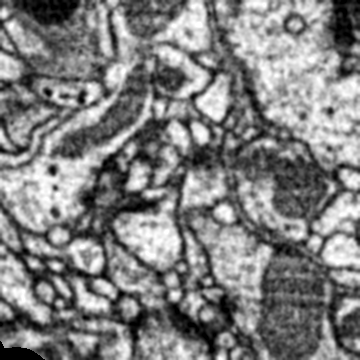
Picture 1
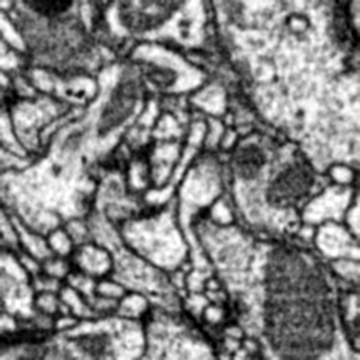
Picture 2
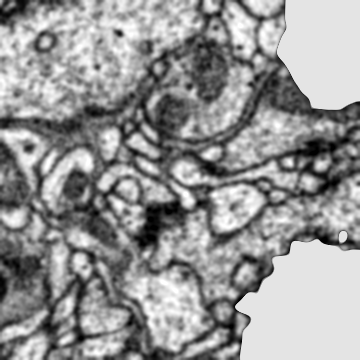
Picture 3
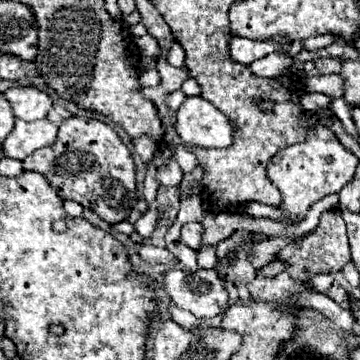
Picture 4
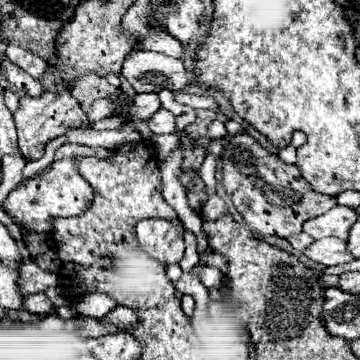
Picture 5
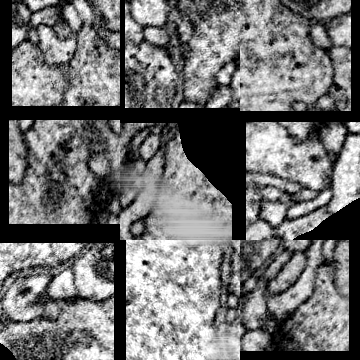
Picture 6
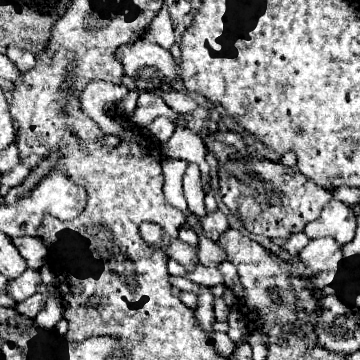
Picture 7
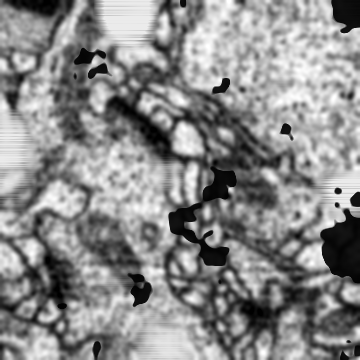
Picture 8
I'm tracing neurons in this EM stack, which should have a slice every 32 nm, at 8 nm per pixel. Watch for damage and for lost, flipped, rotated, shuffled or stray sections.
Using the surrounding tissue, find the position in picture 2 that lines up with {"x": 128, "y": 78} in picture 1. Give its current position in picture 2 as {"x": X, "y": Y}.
{"x": 120, "y": 76}

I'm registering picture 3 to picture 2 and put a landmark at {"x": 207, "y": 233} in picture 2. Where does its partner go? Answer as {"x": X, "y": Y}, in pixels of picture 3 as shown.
{"x": 228, "y": 166}

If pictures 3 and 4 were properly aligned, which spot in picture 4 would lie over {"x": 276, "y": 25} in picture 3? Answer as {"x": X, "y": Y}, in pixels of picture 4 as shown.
{"x": 15, "y": 101}

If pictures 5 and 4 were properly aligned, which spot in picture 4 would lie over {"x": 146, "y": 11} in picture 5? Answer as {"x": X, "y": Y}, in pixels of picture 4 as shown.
{"x": 205, "y": 359}

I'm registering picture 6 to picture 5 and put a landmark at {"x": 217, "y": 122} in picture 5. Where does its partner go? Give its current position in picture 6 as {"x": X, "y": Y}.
{"x": 238, "y": 312}

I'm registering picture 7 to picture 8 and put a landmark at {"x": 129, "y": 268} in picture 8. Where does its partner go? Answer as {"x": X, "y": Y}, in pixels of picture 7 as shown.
{"x": 127, "y": 269}

